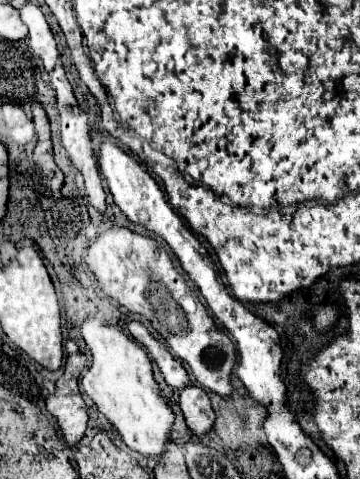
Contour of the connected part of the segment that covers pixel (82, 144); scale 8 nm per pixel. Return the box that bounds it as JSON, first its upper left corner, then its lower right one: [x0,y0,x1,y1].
[50,63,106,211]

